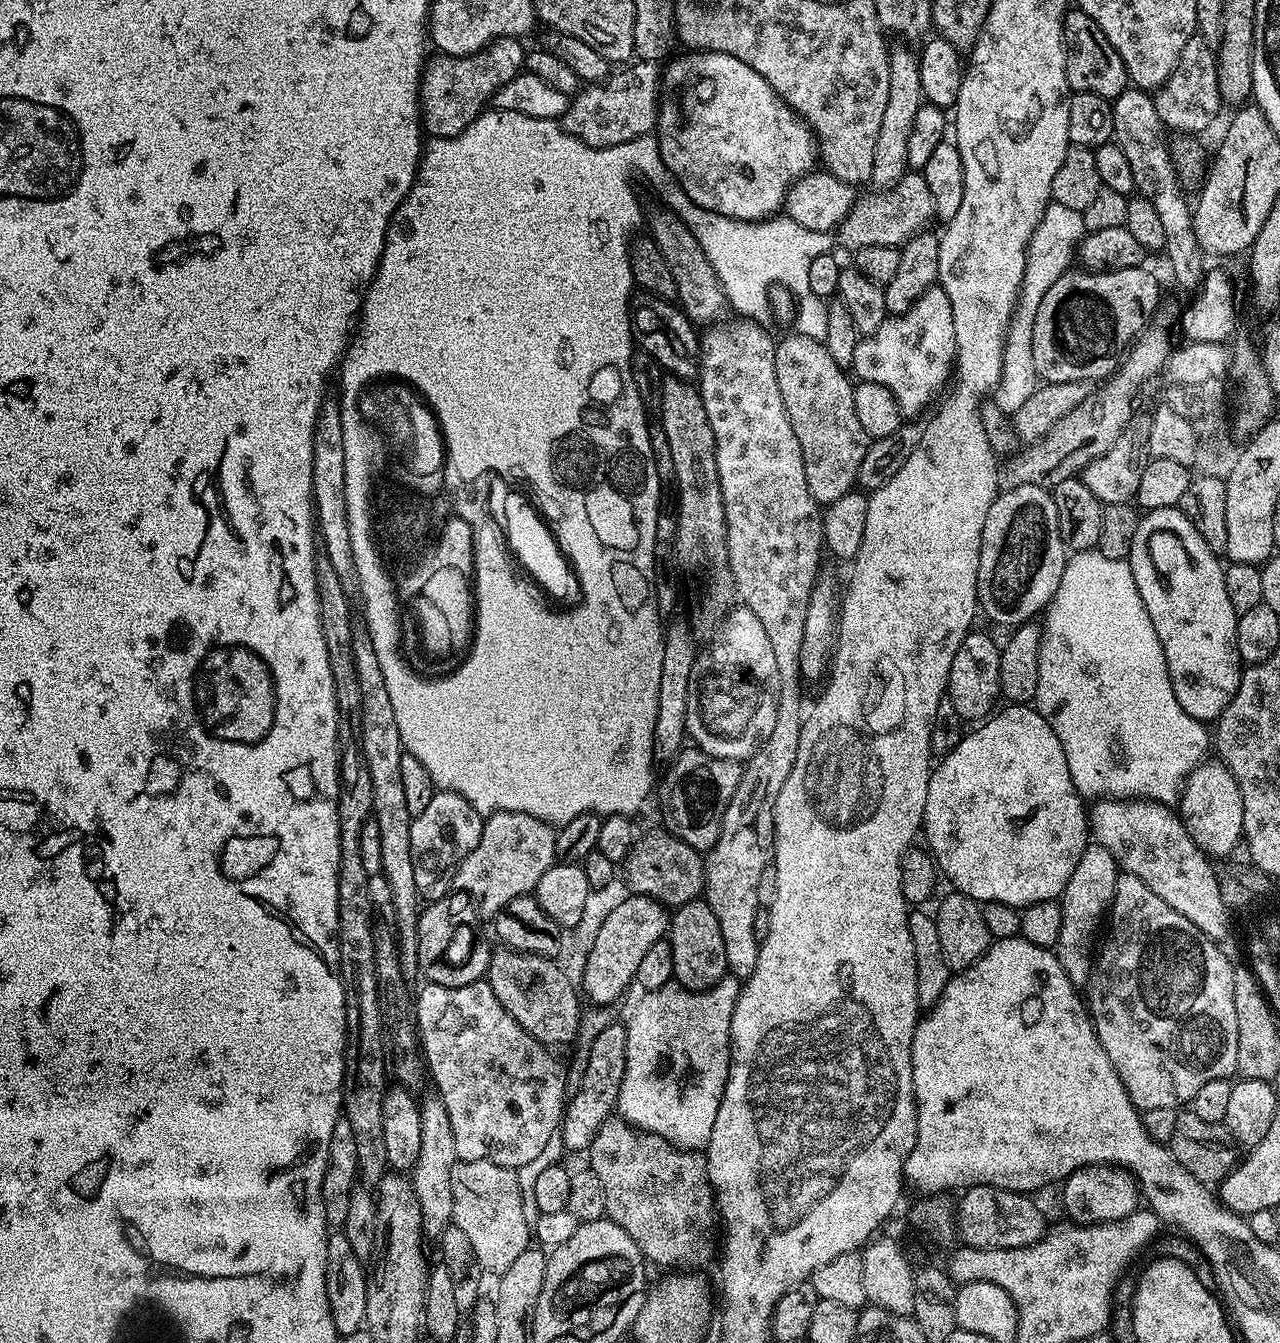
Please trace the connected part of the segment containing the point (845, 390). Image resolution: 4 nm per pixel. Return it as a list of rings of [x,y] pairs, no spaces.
[[[799,334],[776,340],[774,374],[778,374],[778,390],[782,390],[782,406],[786,406],[798,446],[802,446],[806,486],[817,504],[838,502],[842,494],[857,487],[858,466],[862,466],[870,443],[854,411],[853,381],[848,381],[845,369],[830,358],[824,343]]]

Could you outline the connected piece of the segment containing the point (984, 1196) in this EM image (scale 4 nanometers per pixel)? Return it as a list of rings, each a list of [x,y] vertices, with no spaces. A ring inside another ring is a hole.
[[[979,1184],[963,1189],[961,1196],[956,1223],[959,1239],[969,1248],[1025,1248],[1046,1234],[1046,1218],[1031,1195]]]

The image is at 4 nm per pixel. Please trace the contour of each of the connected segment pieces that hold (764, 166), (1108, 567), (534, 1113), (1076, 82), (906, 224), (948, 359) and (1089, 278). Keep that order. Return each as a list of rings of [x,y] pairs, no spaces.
[[[689,51],[688,56],[680,56],[669,68],[662,72],[662,87],[660,89],[660,112],[656,115],[655,135],[660,142],[660,163],[672,171],[675,183],[684,191],[684,195],[692,199],[693,204],[706,210],[716,212],[719,216],[735,220],[767,220],[773,214],[779,213],[784,206],[784,199],[796,180],[813,171],[818,164],[818,145],[813,137],[811,128],[793,112],[789,104],[762,78],[762,74],[754,74],[746,62],[738,62],[738,58],[730,58],[730,54],[717,52]]]
[[[1095,550],[1091,552],[1074,552],[1067,557],[1064,573],[1062,574],[1062,582],[1056,591],[1056,597],[1052,599],[1051,604],[1046,609],[1046,617],[1048,618],[1042,622],[1044,629],[1044,637],[1042,638],[1042,646],[1040,647],[1040,657],[1038,658],[1038,686],[1036,687],[1036,698],[1034,707],[1037,712],[1042,714],[1042,718],[1046,718],[1046,722],[1050,722],[1050,730],[1054,730],[1054,734],[1058,734],[1058,742],[1062,742],[1062,750],[1066,754],[1066,766],[1070,766],[1070,778],[1074,782],[1077,792],[1085,798],[1091,796],[1098,796],[1094,798],[1111,798],[1113,800],[1125,800],[1129,798],[1143,798],[1145,800],[1152,800],[1158,804],[1165,804],[1172,806],[1180,799],[1180,793],[1184,787],[1184,782],[1188,776],[1202,763],[1204,756],[1210,752],[1210,732],[1208,732],[1203,723],[1194,718],[1190,718],[1190,714],[1186,714],[1186,710],[1182,710],[1182,706],[1178,706],[1178,698],[1174,698],[1174,686],[1170,682],[1170,670],[1166,666],[1166,654],[1162,650],[1162,642],[1158,642],[1158,634],[1154,634],[1154,622],[1150,622],[1150,614],[1146,614],[1146,606],[1142,602],[1142,598],[1138,594],[1138,586],[1134,582],[1134,574],[1130,570],[1127,560],[1115,560],[1114,558],[1106,558],[1101,552]]]
[[[487,979],[475,980],[473,984],[467,984],[466,986],[438,986],[437,984],[425,983],[423,985],[424,989],[421,992],[417,991],[415,993],[415,1003],[416,1003],[416,1020],[417,1020],[417,1030],[419,1032],[419,1042],[420,1047],[423,1049],[424,1062],[427,1065],[427,1075],[430,1077],[431,1083],[436,1083],[436,1088],[438,1091],[438,1099],[446,1106],[446,1114],[450,1118],[450,1130],[454,1130],[454,1150],[456,1151],[457,1160],[489,1160],[494,1162],[498,1166],[506,1166],[507,1168],[517,1170],[518,1168],[524,1166],[528,1162],[533,1161],[535,1157],[543,1149],[548,1139],[550,1139],[550,1134],[556,1132],[559,1129],[560,1121],[564,1117],[564,1110],[566,1107],[565,1100],[563,1098],[563,1086],[564,1086],[564,1077],[562,1075],[562,1068],[556,1065],[555,1060],[546,1052],[545,1045],[539,1044],[537,1040],[528,1033],[525,1028],[518,1026],[518,1022],[514,1019],[511,1014],[505,1010],[502,1006],[502,1002],[498,1002],[498,998],[494,998],[494,990],[490,990]]]
[[[1070,10],[1064,15],[1064,57],[1066,58],[1066,82],[1072,92],[1098,94],[1113,101],[1129,87],[1128,71],[1118,58],[1118,50],[1110,46],[1106,34],[1090,18],[1090,14],[1079,10]]]
[[[909,170],[889,192],[871,194],[857,199],[855,206],[846,214],[838,229],[838,244],[849,250],[866,246],[890,246],[900,248],[915,236],[921,235],[936,215],[934,198],[930,198],[930,186],[919,171]]]
[[[933,286],[922,294],[922,298],[918,298],[918,302],[914,302],[914,306],[910,306],[910,310],[901,316],[889,315],[878,330],[858,340],[851,371],[856,372],[857,381],[878,382],[878,386],[886,386],[886,390],[894,394],[894,402],[898,402],[901,417],[916,418],[912,416],[918,415],[940,391],[945,391],[946,385],[953,379],[955,363],[954,310],[950,310],[950,298],[946,298],[939,286]]]
[[[1137,266],[1135,268],[1123,268],[1113,272],[1094,272],[1091,270],[1069,270],[1046,290],[1046,298],[1042,298],[1042,306],[1038,306],[1038,314],[1034,318],[1034,370],[1037,377],[1045,384],[1060,383],[1060,372],[1056,372],[1056,364],[1048,368],[1048,360],[1056,360],[1056,352],[1052,352],[1052,336],[1048,336],[1048,316],[1052,316],[1052,308],[1056,308],[1056,300],[1072,288],[1072,284],[1080,284],[1080,288],[1092,288],[1092,292],[1100,292],[1112,308],[1116,308],[1116,324],[1120,324],[1120,336],[1128,336],[1133,341],[1149,327],[1150,321],[1155,317],[1156,308],[1160,304],[1162,290],[1152,272],[1147,272],[1147,267]]]

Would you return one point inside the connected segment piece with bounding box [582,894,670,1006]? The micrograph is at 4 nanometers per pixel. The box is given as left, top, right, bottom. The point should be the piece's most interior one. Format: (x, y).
(633, 925)

